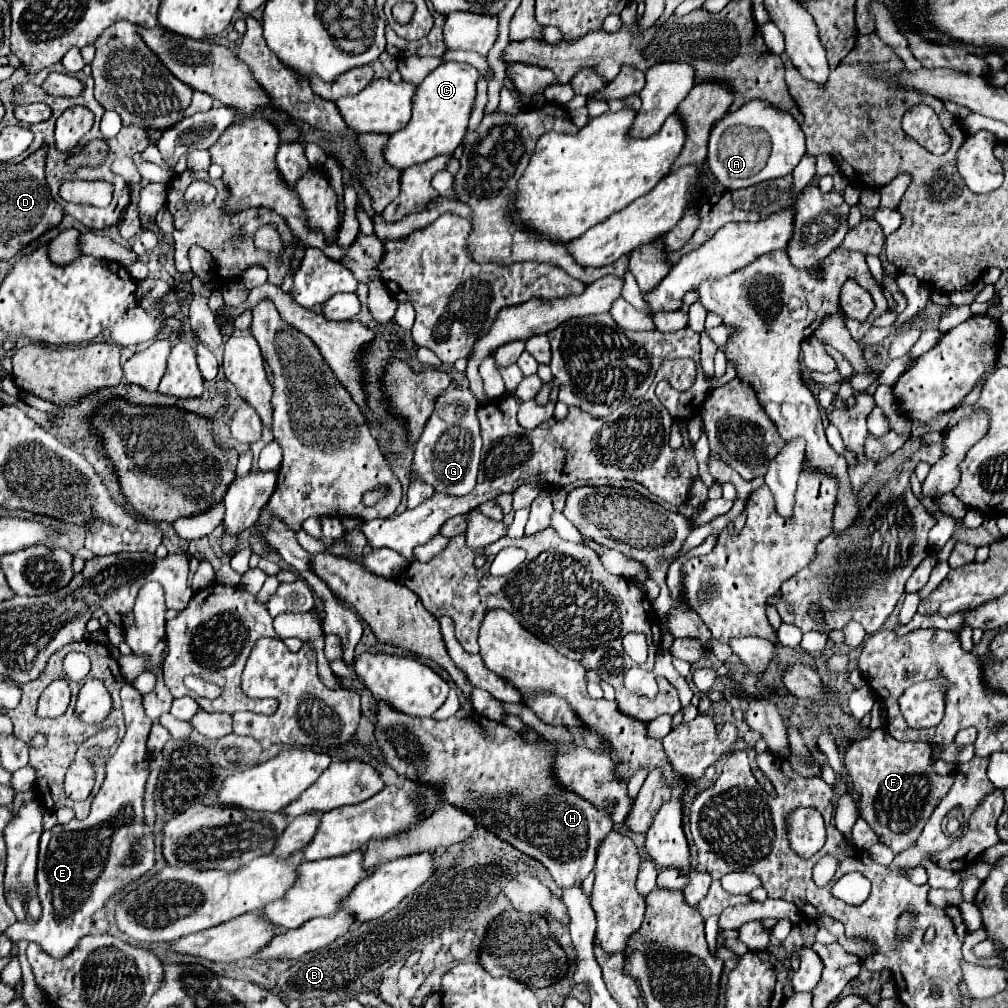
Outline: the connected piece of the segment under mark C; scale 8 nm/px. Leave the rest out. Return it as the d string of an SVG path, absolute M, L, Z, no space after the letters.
M442 62L434 72L430 72L414 92L410 122L388 138L382 152L384 160L392 168L406 170L428 162L434 156L452 154L464 138L470 110L474 106L478 78L482 78L478 70L462 62Z

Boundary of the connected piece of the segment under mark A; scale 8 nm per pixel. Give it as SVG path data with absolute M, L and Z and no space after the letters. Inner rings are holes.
M750 100L736 112L726 112L726 116L722 116L712 126L706 164L712 176L726 190L732 192L738 188L748 188L758 182L790 174L804 154L804 132L798 126L798 122L788 112L782 112L764 100ZM768 138L772 142L772 148L770 154L764 158L764 152L758 148L760 144L766 144Z

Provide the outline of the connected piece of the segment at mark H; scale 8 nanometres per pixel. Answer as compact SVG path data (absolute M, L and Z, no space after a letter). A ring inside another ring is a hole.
M378 706L376 740L386 762L400 776L432 786L442 802L468 812L478 826L484 826L496 838L542 862L560 888L572 884L572 880L584 880L590 870L594 870L598 848L614 828L612 804L606 810L600 810L562 788L552 774L556 754L550 748L534 748L522 734L492 722L474 710L458 710L448 720L432 720L404 716L402 712L392 712L392 708Z

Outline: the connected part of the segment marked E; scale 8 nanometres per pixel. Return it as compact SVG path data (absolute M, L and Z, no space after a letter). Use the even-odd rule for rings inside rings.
M124 686L120 692L122 698L122 710L126 716L126 736L122 738L118 750L114 756L106 760L106 778L92 802L92 810L88 818L84 820L72 820L68 824L60 824L52 828L50 832L44 830L40 838L40 856L38 856L38 896L42 902L42 918L36 926L28 924L14 924L8 928L8 936L14 940L30 940L36 942L46 954L52 958L64 958L72 952L72 948L84 938L90 928L92 928L92 914L94 910L100 910L104 902L120 888L126 884L138 880L142 874L146 874L154 866L154 840L152 834L146 836L146 824L144 824L144 810L142 810L142 794L144 794L144 784L148 778L148 764L150 756L146 750L146 740L152 728L152 720L144 714L142 708L142 694L132 688Z

